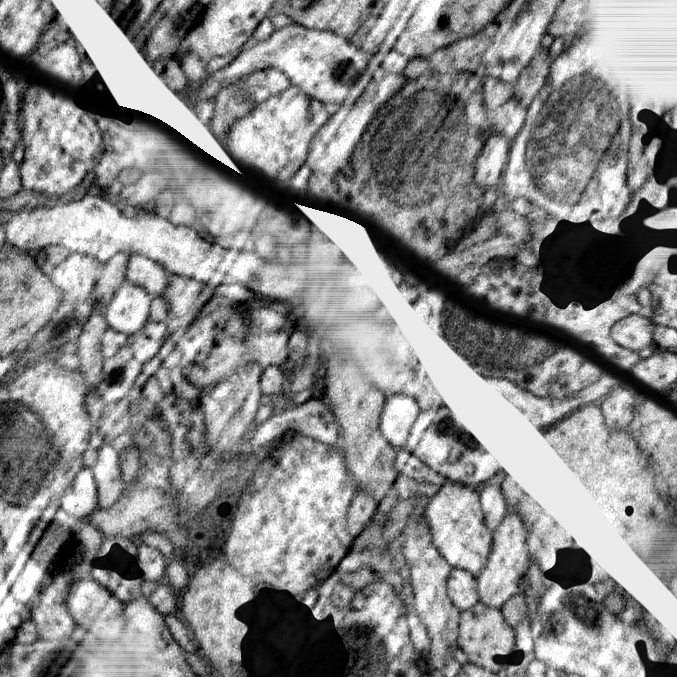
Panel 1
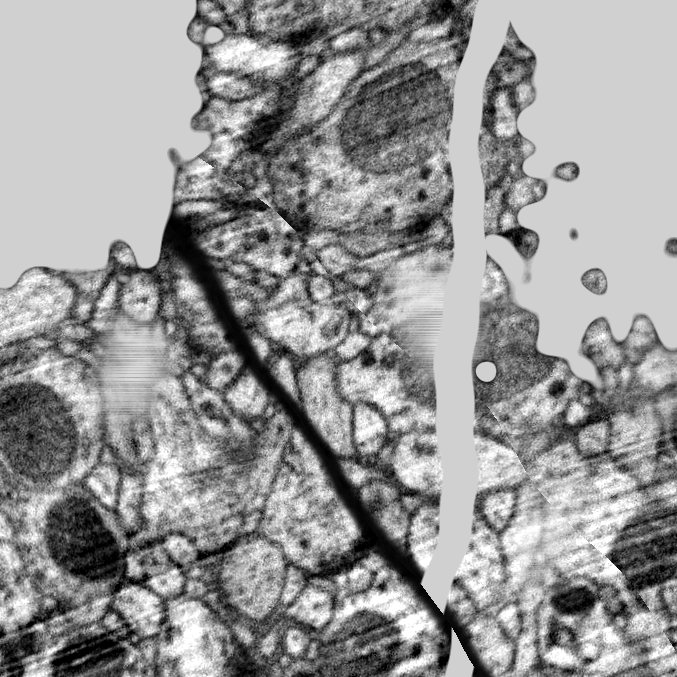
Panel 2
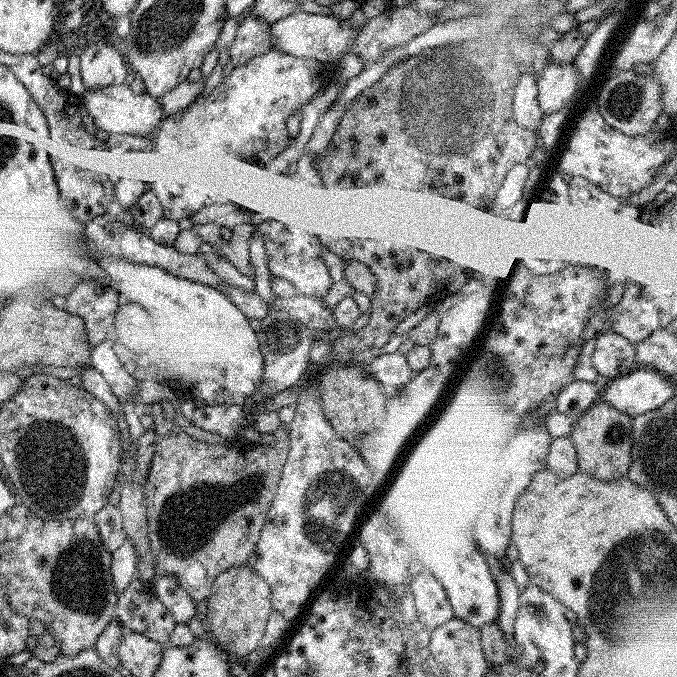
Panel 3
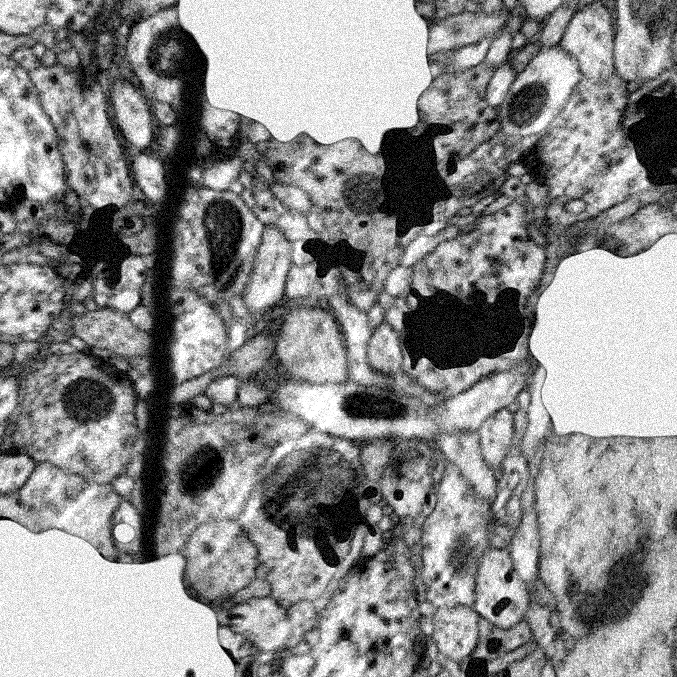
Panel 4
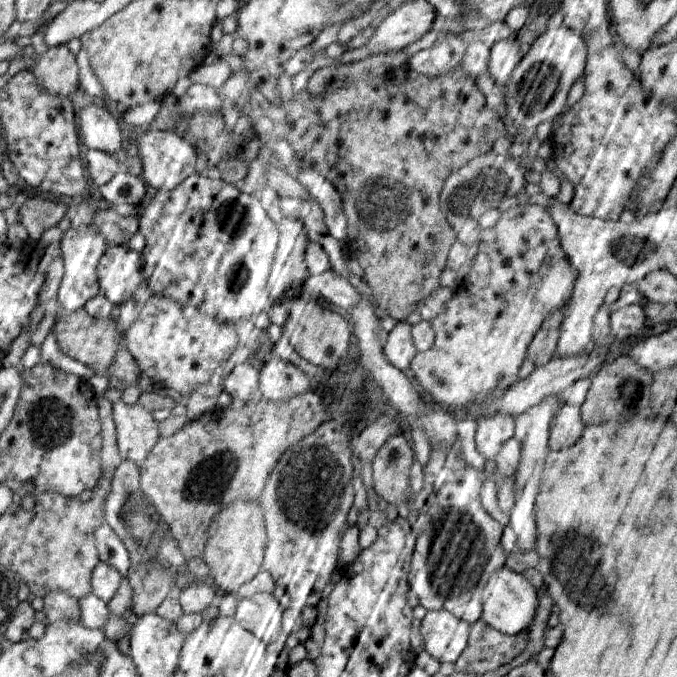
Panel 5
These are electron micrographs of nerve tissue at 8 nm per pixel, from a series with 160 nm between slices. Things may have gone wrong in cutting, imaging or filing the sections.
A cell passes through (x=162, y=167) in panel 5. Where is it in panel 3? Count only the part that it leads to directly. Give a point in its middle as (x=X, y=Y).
(x=116, y=108)

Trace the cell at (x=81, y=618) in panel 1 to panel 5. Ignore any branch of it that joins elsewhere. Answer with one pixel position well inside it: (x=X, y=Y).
(x=156, y=646)

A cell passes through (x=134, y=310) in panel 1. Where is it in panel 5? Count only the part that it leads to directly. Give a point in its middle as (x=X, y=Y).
(x=120, y=273)

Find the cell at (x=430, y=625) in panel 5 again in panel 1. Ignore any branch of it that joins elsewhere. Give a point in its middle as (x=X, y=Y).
(x=484, y=634)

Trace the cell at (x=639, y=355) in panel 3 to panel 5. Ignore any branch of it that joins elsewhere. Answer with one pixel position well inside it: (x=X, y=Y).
(x=660, y=287)

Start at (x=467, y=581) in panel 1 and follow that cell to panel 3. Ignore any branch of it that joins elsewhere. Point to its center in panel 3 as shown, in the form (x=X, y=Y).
(x=433, y=605)

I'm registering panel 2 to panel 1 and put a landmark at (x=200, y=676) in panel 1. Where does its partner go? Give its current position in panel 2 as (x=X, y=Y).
(x=232, y=651)

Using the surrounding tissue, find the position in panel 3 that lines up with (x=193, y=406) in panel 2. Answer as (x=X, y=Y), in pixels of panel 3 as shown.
(x=196, y=441)

